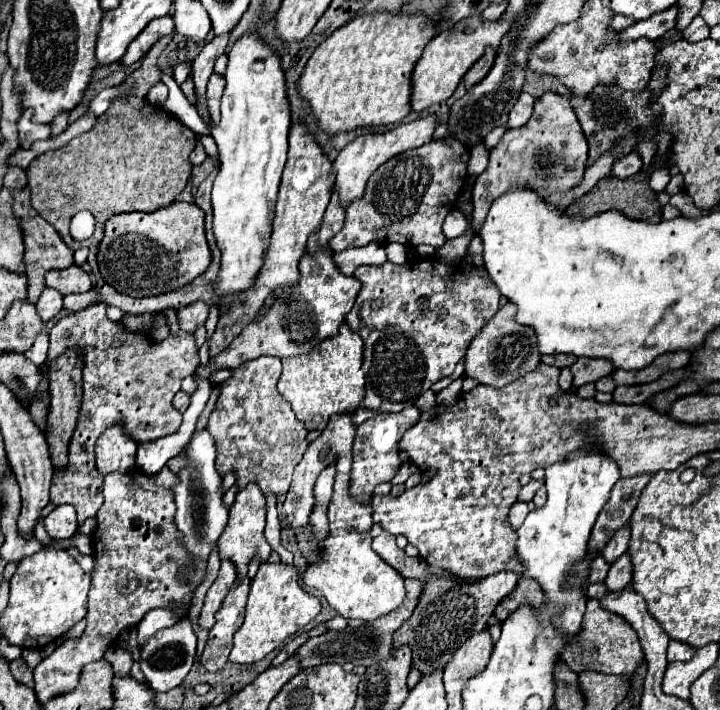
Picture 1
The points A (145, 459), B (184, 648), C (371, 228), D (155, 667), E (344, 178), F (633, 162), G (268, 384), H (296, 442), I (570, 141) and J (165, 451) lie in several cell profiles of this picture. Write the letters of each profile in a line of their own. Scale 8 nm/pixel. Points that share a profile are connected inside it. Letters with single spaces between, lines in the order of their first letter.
A J
B D
C
E
F
G H
I

